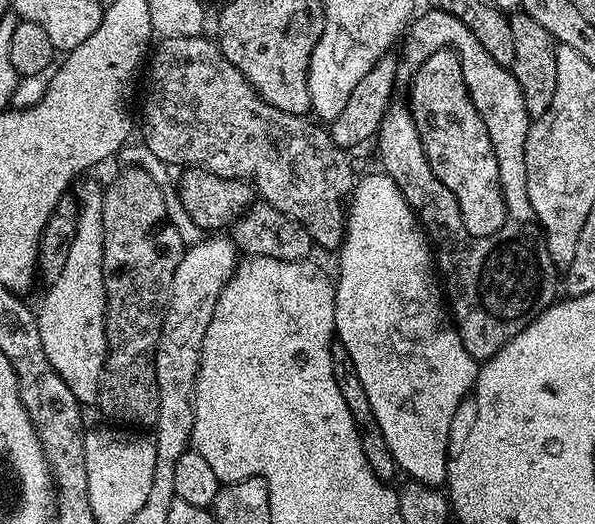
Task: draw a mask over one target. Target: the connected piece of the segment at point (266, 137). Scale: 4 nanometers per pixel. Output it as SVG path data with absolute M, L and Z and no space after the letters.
M207 36L198 38L164 38L154 47L150 55L151 67L147 70L147 99L143 102L143 142L147 150L159 162L168 162L171 166L178 168L202 168L212 170L218 178L237 178L240 182L250 182L257 191L258 197L269 203L277 212L285 212L297 224L309 232L312 243L316 247L324 246L331 252L338 251L343 244L343 232L345 229L345 199L353 189L353 177L351 178L351 162L348 155L337 144L333 144L330 133L322 125L316 124L310 117L302 114L290 114L287 111L278 110L273 104L258 94L251 86L249 80L226 59L226 56L219 51L218 41L207 39Z

